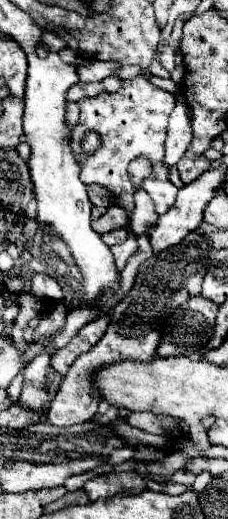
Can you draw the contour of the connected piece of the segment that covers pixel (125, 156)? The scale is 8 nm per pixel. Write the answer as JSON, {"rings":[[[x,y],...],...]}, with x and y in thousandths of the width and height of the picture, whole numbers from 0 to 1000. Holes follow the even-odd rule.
{"rings":[[[601,146],[583,154],[548,154],[513,177],[443,177],[408,189],[364,189],[338,197],[346,204],[346,235],[311,254],[311,289],[355,316],[355,351],[364,355],[443,355],[496,378],[539,370],[583,370],[583,358],[557,343],[557,316],[601,301],[645,301],[671,316],[671,339],[636,347],[627,362],[662,374],[689,412],[715,412],[776,378],[776,358],[741,347],[741,320],[715,312],[724,304],[724,266],[732,266],[732,231],[768,204],[768,185],[715,170],[689,170],[654,158],[645,146]],[[496,204],[496,212],[487,212]],[[496,216],[496,235],[478,231]],[[382,250],[417,250],[452,266],[443,289],[399,301],[355,297],[355,266]]]}

